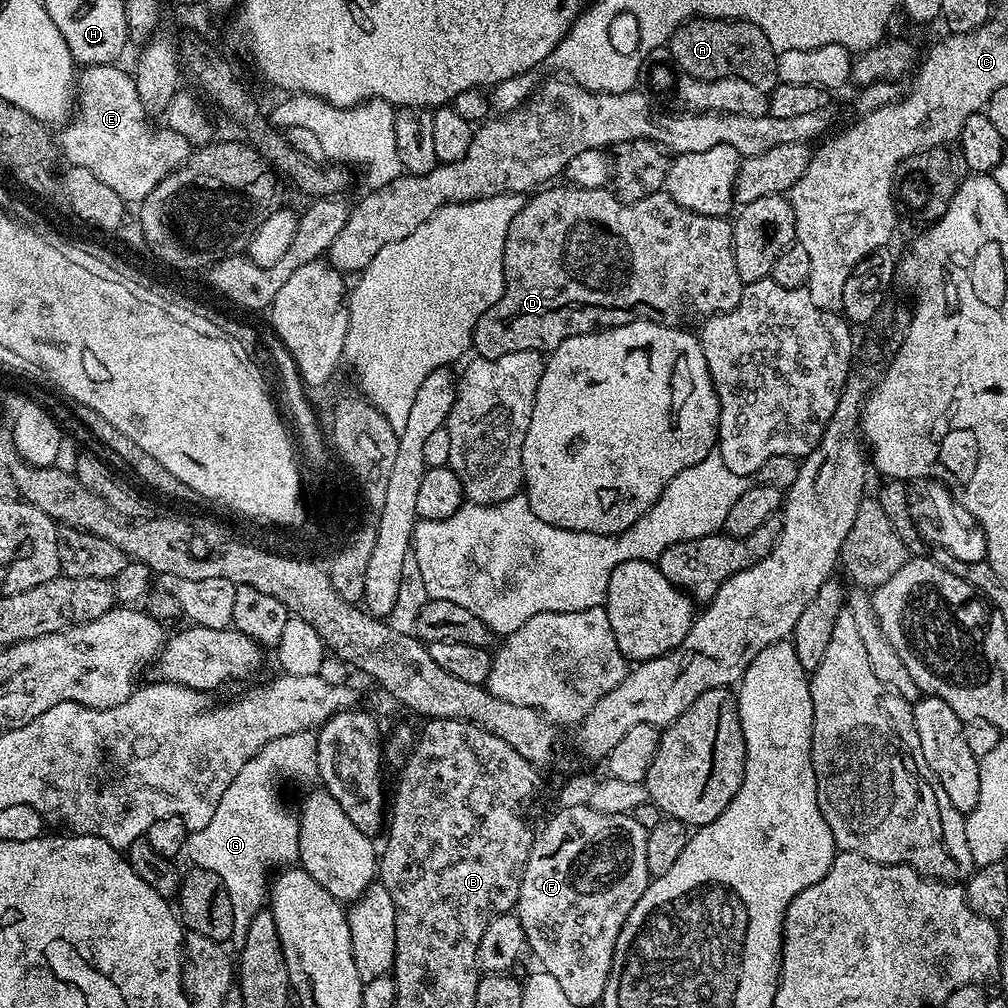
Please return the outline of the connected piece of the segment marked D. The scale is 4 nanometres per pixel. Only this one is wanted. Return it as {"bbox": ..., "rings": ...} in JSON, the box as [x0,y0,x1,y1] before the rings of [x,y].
{"bbox":[472,186,745,360],"rings":[[[548,186],[525,199],[524,205],[514,214],[510,230],[506,234],[504,247],[504,293],[478,322],[472,331],[472,348],[477,357],[493,360],[502,358],[502,354],[514,354],[518,350],[530,350],[541,354],[551,354],[563,340],[571,336],[581,336],[587,332],[598,332],[601,328],[617,328],[635,320],[653,320],[655,324],[664,324],[668,328],[691,329],[699,326],[710,317],[720,312],[729,312],[738,306],[744,293],[745,283],[738,274],[732,249],[732,225],[727,219],[719,216],[703,216],[697,212],[687,212],[667,191],[649,192],[638,202],[622,202],[607,187],[578,188]]]}

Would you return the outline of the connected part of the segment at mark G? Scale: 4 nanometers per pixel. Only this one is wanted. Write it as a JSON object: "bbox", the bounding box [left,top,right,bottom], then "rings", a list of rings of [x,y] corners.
{"bbox":[186,730,318,938],"rings":[[[309,730],[307,732],[295,732],[294,734],[286,734],[282,738],[274,738],[268,745],[261,750],[254,758],[250,758],[250,762],[246,762],[246,766],[242,766],[242,770],[238,770],[238,775],[234,778],[234,782],[230,782],[230,786],[226,786],[226,794],[222,794],[222,799],[218,801],[218,810],[214,810],[214,818],[210,818],[207,826],[202,826],[202,830],[188,833],[188,842],[186,845],[186,856],[192,859],[191,863],[197,868],[205,868],[206,870],[214,870],[214,874],[218,874],[218,878],[222,878],[222,882],[226,886],[226,890],[230,894],[230,902],[234,906],[234,930],[233,937],[243,938],[246,930],[252,921],[252,915],[261,911],[266,904],[266,880],[264,884],[264,875],[268,872],[268,863],[271,860],[288,860],[284,862],[292,862],[300,855],[298,850],[298,830],[300,829],[300,817],[295,811],[292,812],[279,800],[280,792],[276,789],[276,779],[279,778],[280,772],[284,776],[292,776],[295,772],[300,772],[303,768],[308,770],[315,769],[316,759],[318,758],[318,742],[316,741],[317,733]]]}

